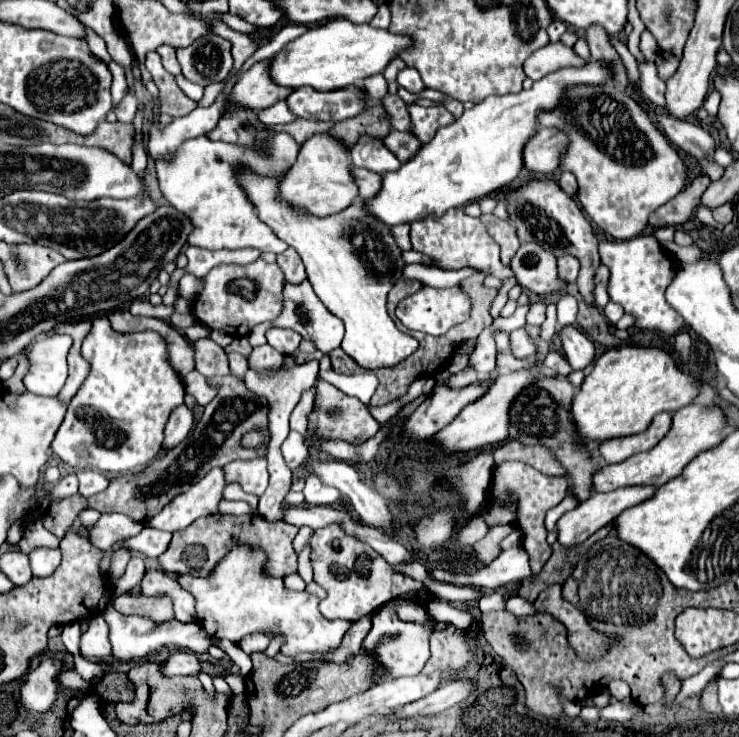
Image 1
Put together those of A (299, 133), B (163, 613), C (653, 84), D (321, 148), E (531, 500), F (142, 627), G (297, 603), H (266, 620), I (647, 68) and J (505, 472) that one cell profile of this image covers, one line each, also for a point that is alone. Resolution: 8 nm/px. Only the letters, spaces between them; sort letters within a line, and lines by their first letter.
A
B
C I
D
E J
F
G H

